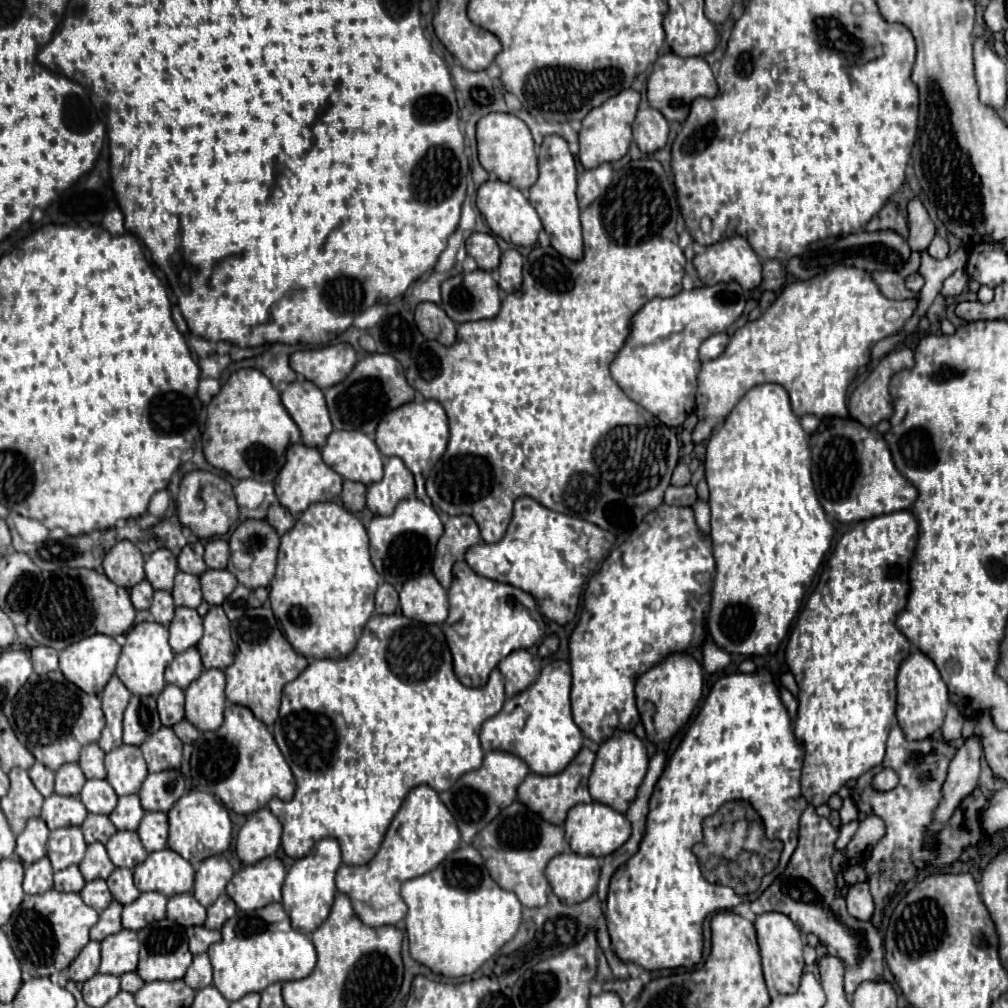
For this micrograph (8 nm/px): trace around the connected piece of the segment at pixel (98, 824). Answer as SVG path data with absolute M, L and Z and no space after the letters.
M88 814L80 828L82 828L82 834L84 834L88 844L92 844L92 842L106 844L108 838L116 832L116 828L112 826L110 818L102 816L102 814Z

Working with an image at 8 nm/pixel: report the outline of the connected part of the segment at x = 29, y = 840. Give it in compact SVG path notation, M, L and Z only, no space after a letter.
M30 818L24 832L16 838L16 854L24 864L32 864L46 856L46 840L48 840L48 826L42 818Z

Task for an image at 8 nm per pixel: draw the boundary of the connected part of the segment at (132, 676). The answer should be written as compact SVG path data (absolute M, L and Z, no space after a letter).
M142 622L142 624L136 624L126 634L126 644L122 646L116 674L134 696L148 696L148 694L156 696L166 686L164 668L172 662L172 658L174 654L172 654L172 648L168 646L168 628L158 622Z

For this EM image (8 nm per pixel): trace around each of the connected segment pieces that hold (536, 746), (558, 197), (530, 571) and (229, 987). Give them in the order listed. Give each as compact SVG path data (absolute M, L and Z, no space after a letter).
M556 660L546 664L534 686L504 702L504 708L482 724L482 750L504 750L522 758L536 774L558 774L582 748L582 732L570 712L570 664Z
M546 136L538 154L538 170L540 176L536 184L530 188L528 200L538 212L542 226L550 238L550 244L566 258L580 260L582 258L582 230L580 230L580 210L576 202L576 160L568 150L568 144L560 136Z
M522 496L514 502L514 516L504 538L494 544L482 542L472 546L466 552L466 562L480 576L512 584L532 594L548 620L568 624L576 616L586 578L598 568L616 540L614 534L610 534L608 546L608 534L608 530L600 530L596 524L552 512L536 500Z
M278 902L252 912L238 910L222 926L222 940L210 946L208 956L214 968L214 986L230 1002L240 1000L244 994L260 992L272 982L306 978L316 966L312 940L290 926L290 918Z

